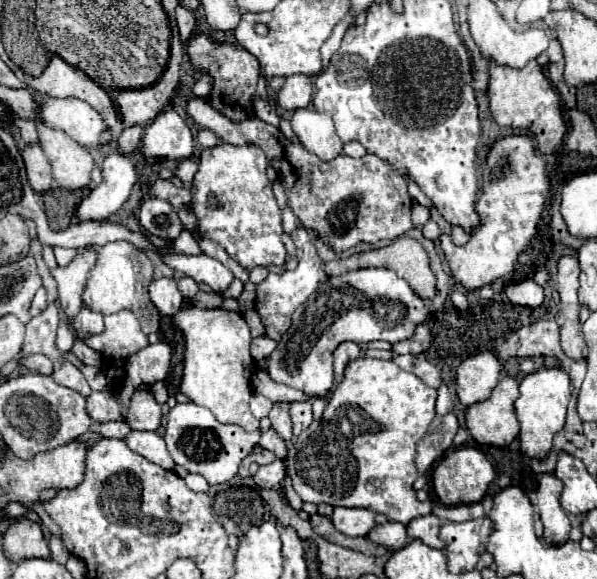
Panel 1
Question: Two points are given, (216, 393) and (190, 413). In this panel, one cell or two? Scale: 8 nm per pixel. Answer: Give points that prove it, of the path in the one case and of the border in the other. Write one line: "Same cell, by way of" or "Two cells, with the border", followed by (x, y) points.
Two cells, with the border (191, 402), (212, 411), (219, 423), (239, 425), (245, 431), (250, 432), (259, 430)

